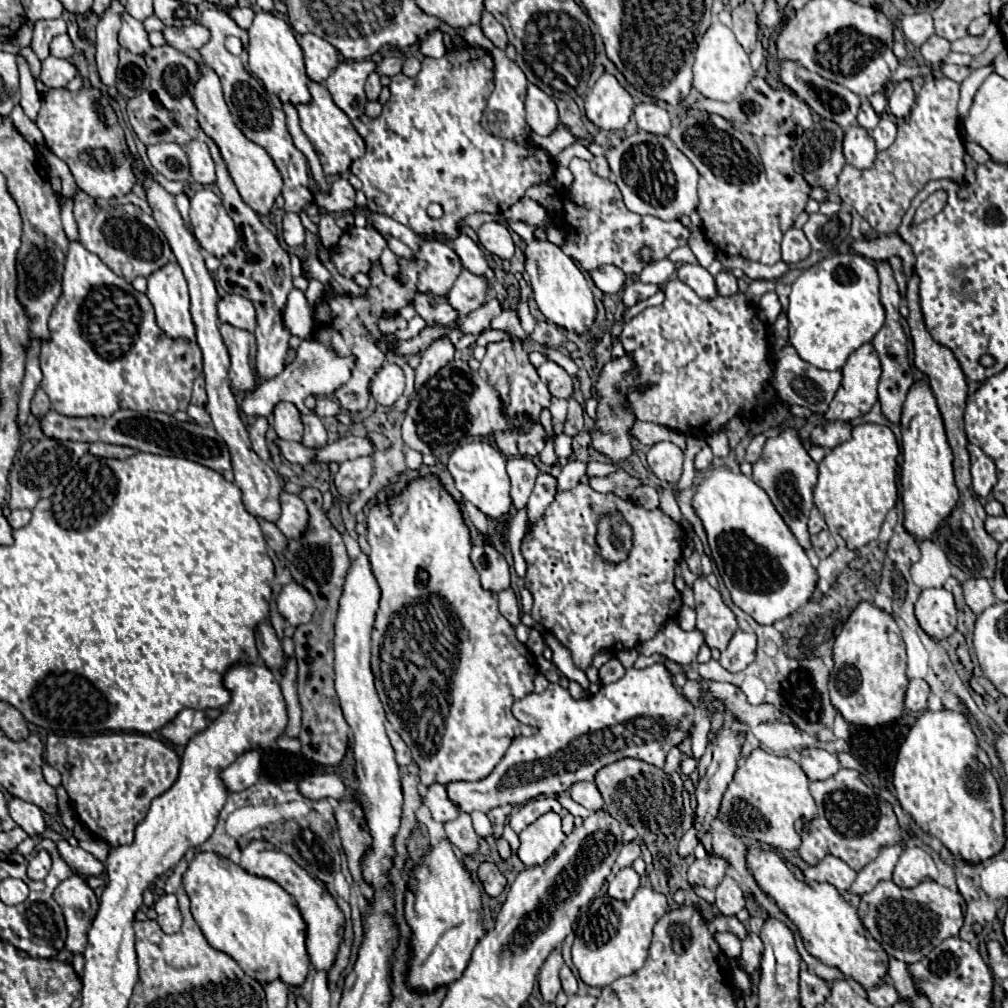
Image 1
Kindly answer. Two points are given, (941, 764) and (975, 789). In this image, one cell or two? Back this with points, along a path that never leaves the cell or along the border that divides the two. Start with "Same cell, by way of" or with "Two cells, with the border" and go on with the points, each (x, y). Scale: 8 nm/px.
Same cell, by way of (958, 769)

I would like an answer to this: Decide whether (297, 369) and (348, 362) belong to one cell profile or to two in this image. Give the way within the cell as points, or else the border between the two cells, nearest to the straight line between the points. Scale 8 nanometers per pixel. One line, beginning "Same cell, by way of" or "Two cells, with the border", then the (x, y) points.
Same cell, by way of (322, 376)

